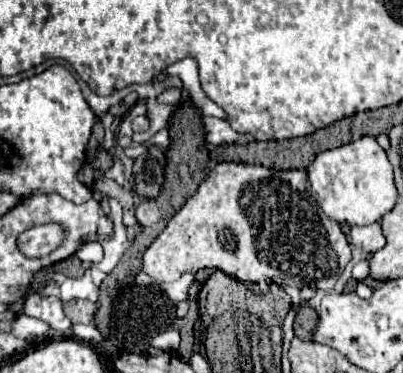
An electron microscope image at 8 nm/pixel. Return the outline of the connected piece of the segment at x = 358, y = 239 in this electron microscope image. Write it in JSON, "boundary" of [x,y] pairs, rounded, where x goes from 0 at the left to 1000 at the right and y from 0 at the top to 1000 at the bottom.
{"boundary":[[[926,598],[911,609],[871,609],[866,646],[871,646],[871,657],[881,657],[886,668],[896,668],[906,678],[931,678],[955,662],[955,635],[945,625],[940,598]]]}

